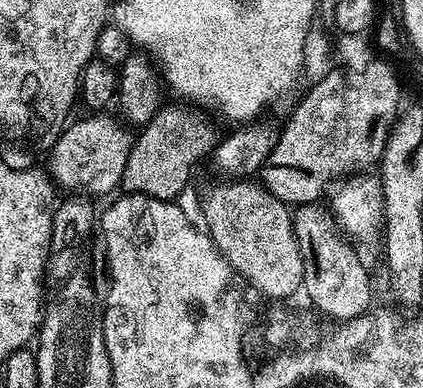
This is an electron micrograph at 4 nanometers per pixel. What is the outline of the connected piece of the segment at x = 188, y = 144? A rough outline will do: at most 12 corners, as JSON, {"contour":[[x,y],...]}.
{"contour":[[165,103],[133,139],[120,188],[180,198],[218,143],[207,111]]}

